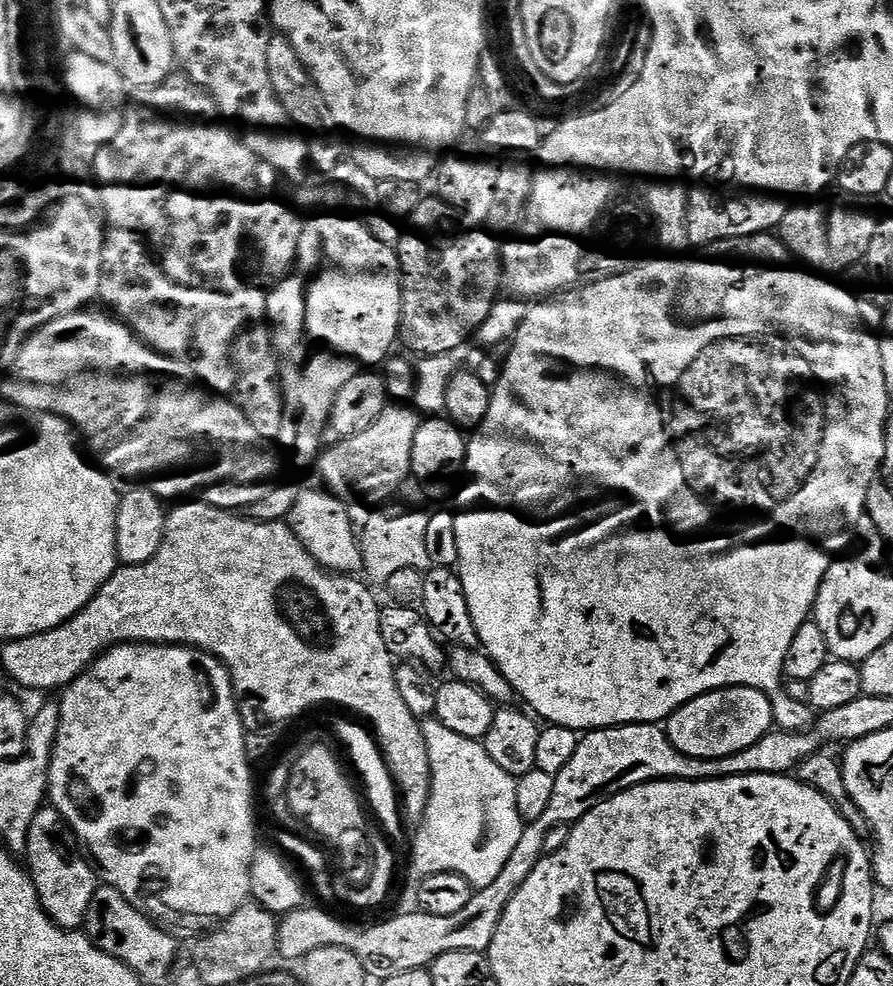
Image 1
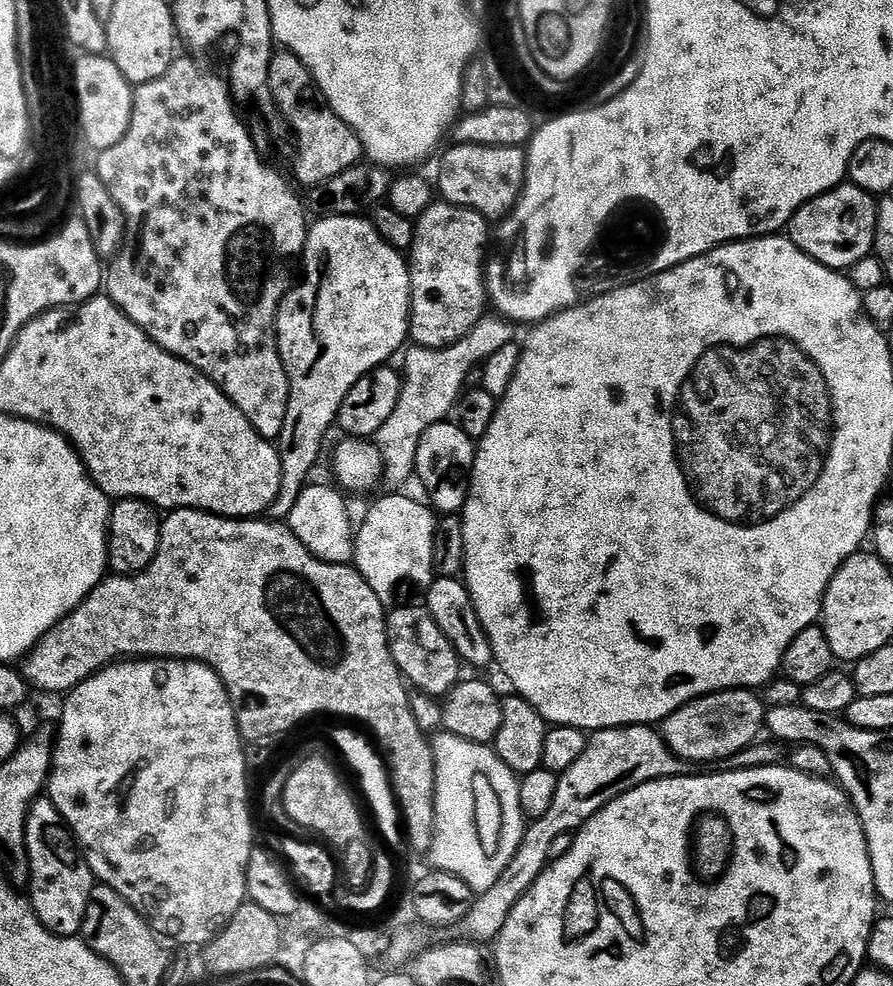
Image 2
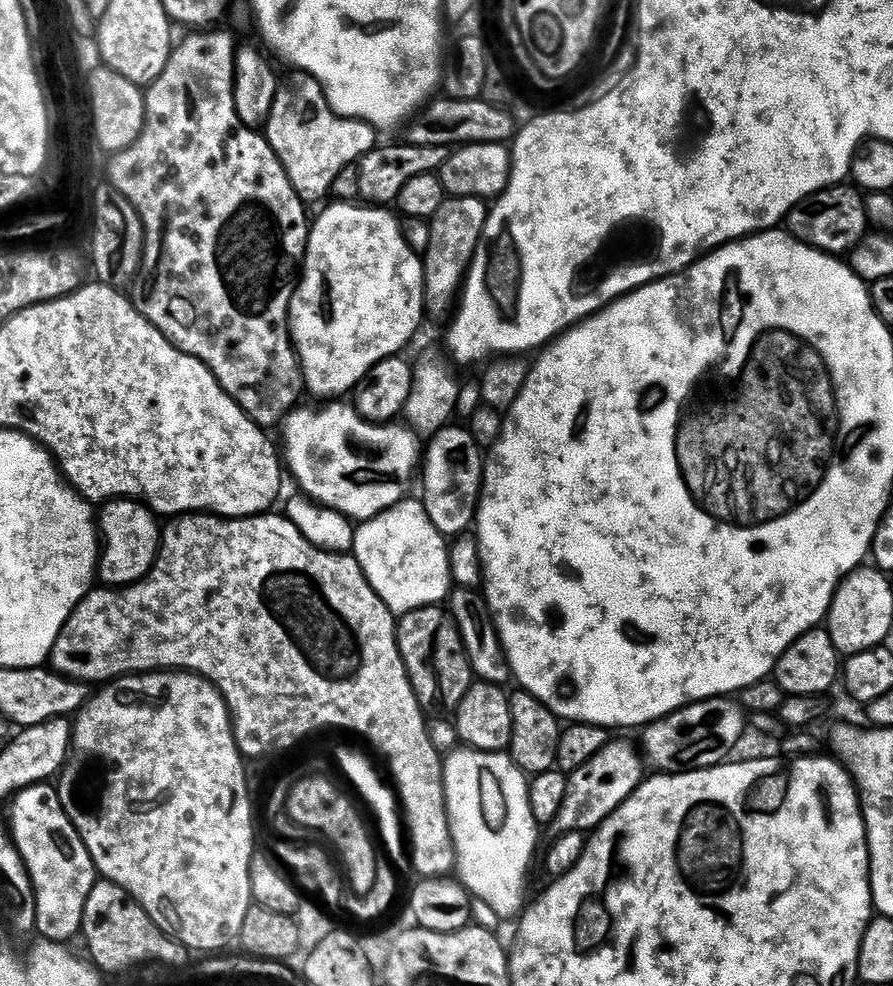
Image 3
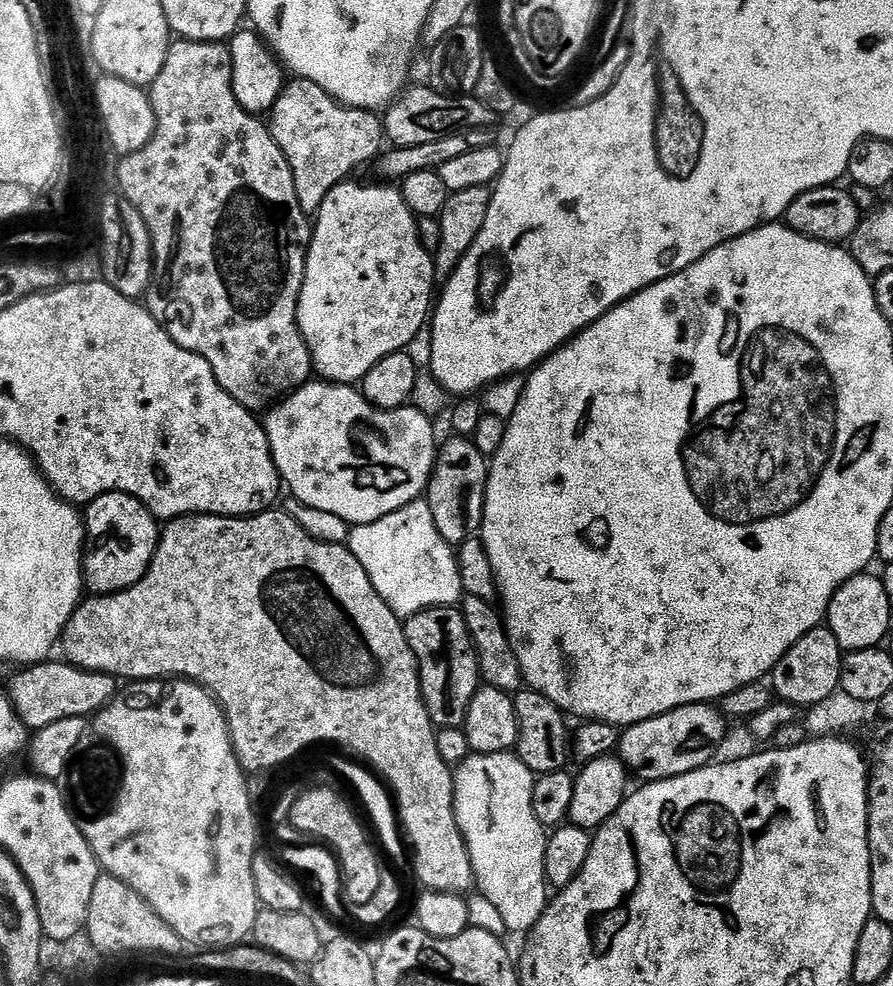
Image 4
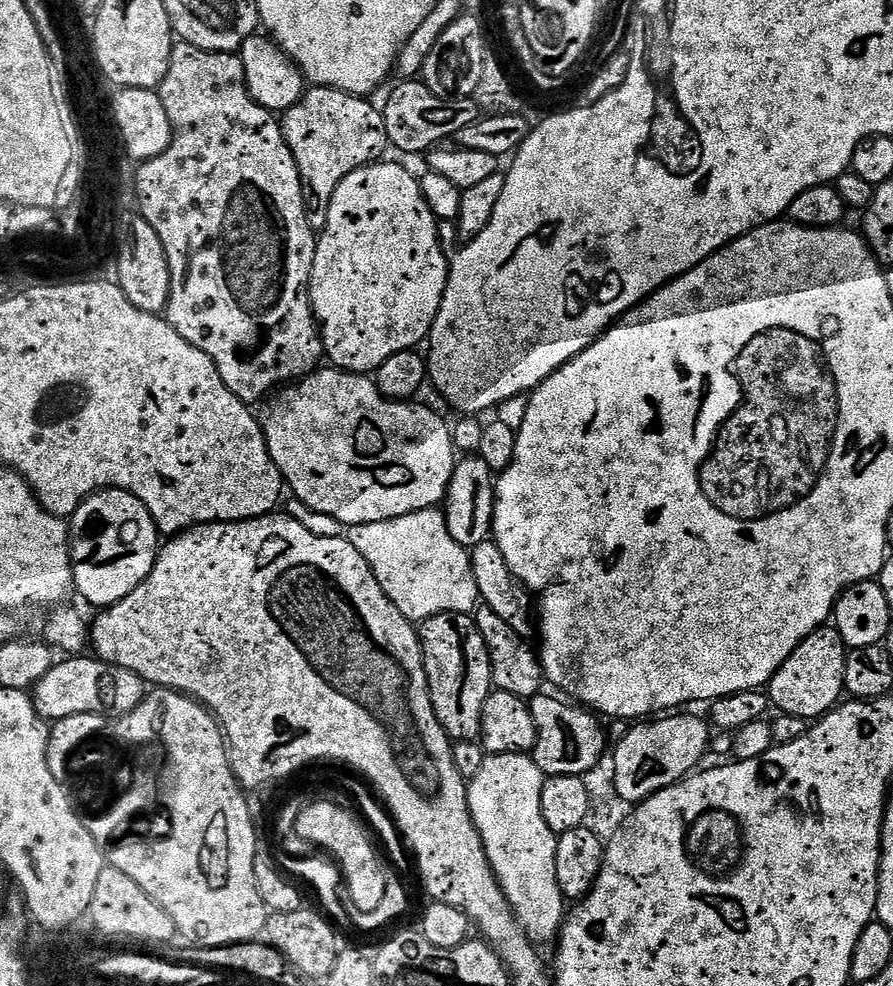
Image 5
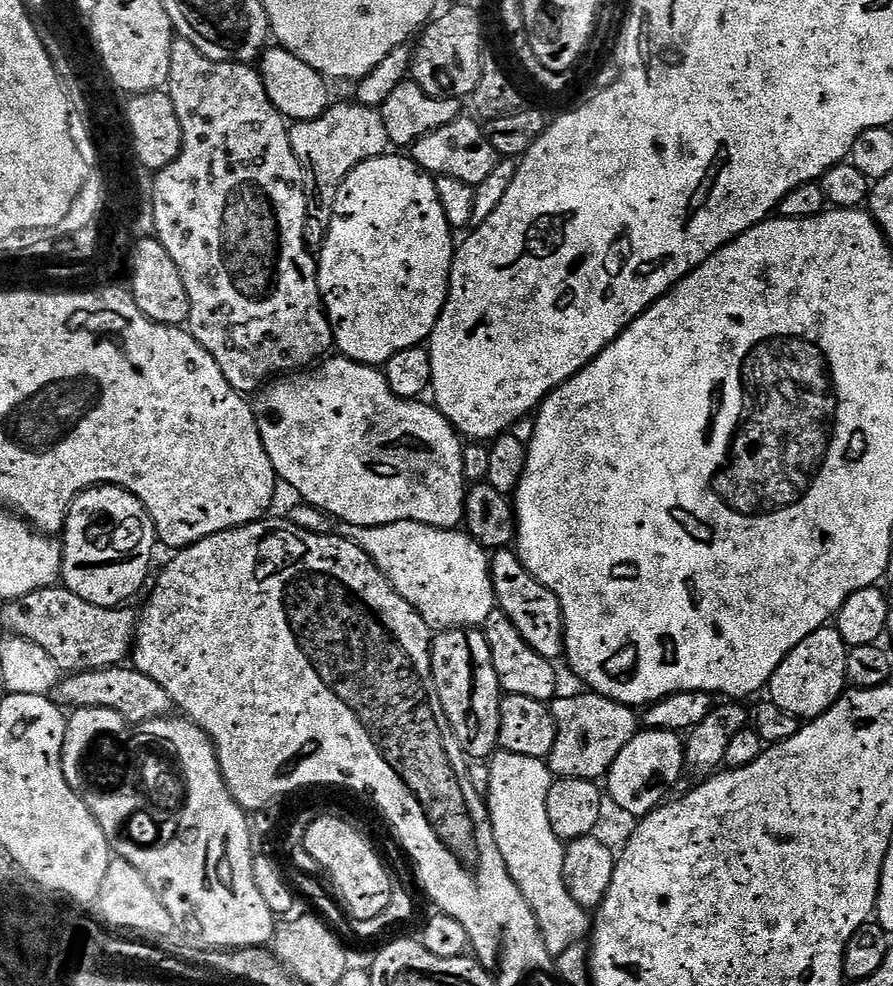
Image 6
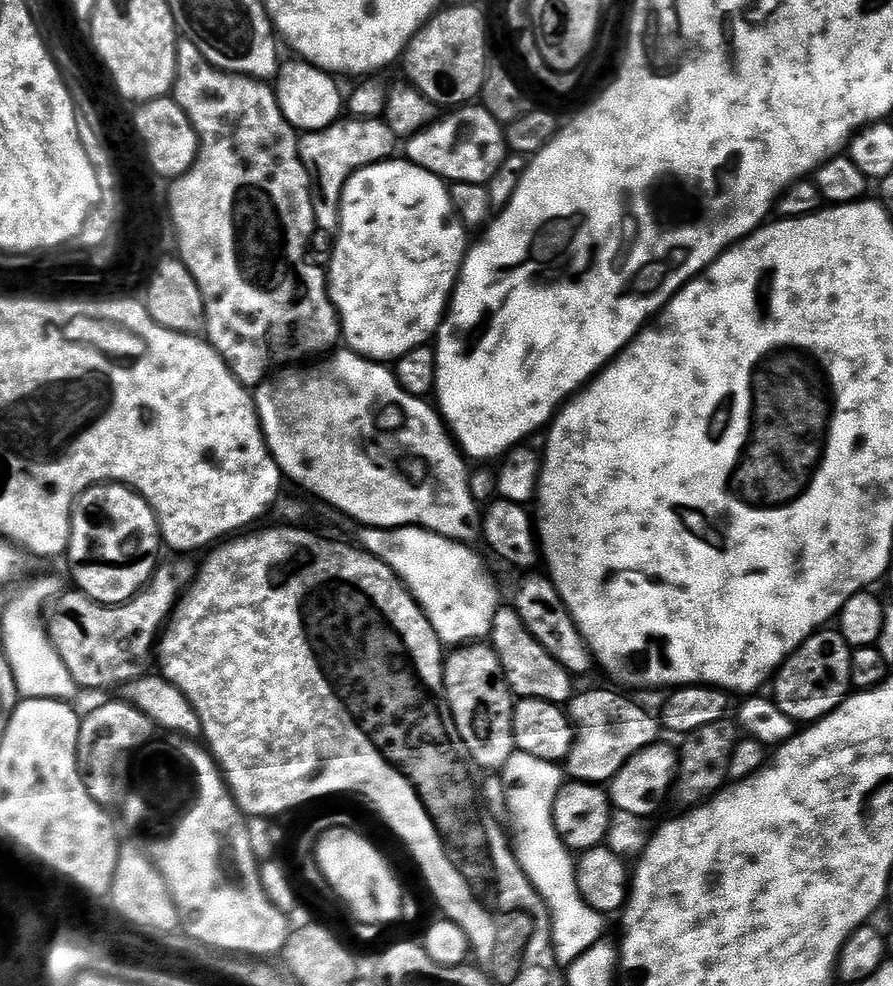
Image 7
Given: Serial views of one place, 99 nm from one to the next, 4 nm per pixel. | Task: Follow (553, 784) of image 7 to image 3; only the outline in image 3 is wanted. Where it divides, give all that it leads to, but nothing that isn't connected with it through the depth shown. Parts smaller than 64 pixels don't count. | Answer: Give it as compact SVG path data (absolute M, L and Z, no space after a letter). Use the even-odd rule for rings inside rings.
M460 746L447 753L443 761L446 810L456 855L455 875L473 901L481 900L494 915L519 917L526 904L524 887L528 884L528 867L536 856L538 831L534 814L530 814L529 777L504 752L480 752L477 748Z

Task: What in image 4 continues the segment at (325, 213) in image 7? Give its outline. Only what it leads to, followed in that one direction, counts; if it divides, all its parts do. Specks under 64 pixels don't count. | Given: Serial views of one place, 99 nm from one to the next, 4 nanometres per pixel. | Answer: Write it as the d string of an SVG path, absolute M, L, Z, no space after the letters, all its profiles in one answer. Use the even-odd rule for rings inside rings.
M289 79L276 104L271 108L270 117L274 142L278 142L282 154L286 154L286 162L290 162L290 170L294 174L294 190L298 190L298 202L302 210L309 214L319 212L326 194L330 194L334 186L345 183L355 168L375 161L386 144L384 126L375 111L366 108L345 108L333 96L326 94L322 86L309 80Z

